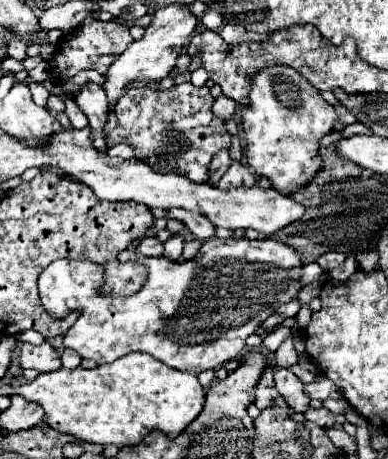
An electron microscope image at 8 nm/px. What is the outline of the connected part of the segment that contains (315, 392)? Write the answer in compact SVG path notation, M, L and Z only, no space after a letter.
M319 376L313 384L305 386L305 392L311 396L311 398L317 398L317 400L327 400L327 398L341 398L341 392L339 388L327 380L325 376Z

